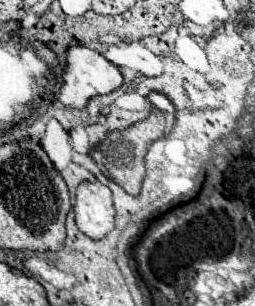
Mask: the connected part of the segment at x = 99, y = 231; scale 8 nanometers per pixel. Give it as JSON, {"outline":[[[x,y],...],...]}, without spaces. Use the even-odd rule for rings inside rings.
{"outline":[[[82,182],[76,190],[74,214],[78,228],[92,240],[104,238],[114,228],[112,192],[100,182]]]}

